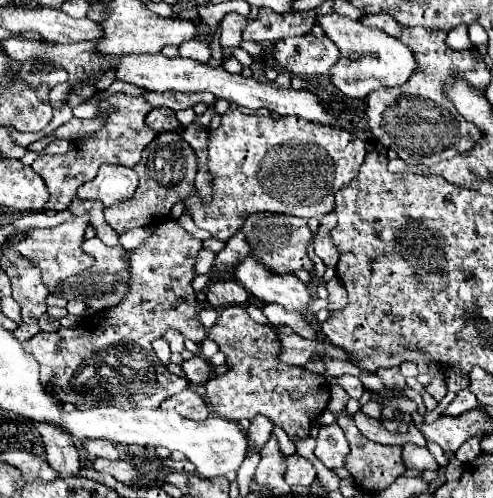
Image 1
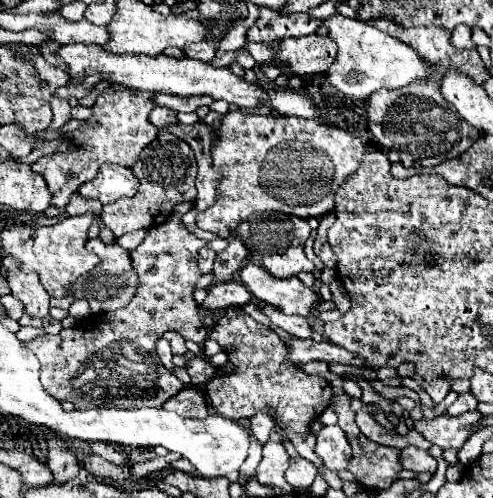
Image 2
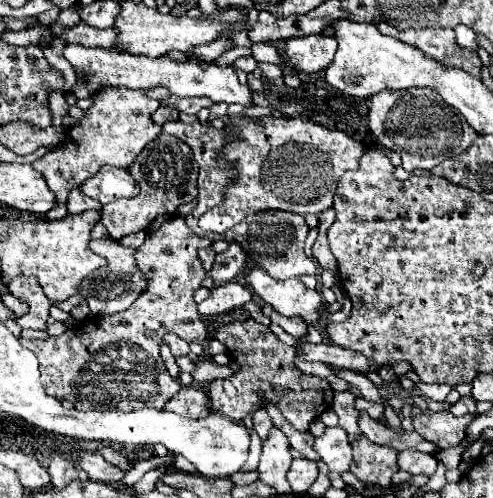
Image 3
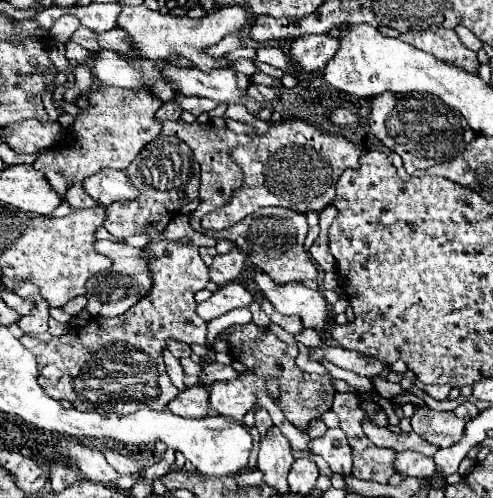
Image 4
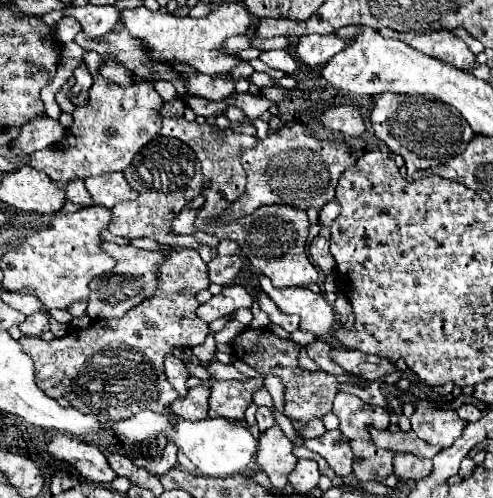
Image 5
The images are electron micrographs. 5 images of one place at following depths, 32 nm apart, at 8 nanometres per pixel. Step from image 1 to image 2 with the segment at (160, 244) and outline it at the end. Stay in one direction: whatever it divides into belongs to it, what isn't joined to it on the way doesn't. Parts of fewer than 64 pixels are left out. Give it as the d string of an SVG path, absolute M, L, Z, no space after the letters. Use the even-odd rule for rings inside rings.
M170 218L166 224L160 224L152 230L148 230L144 242L132 252L134 260L134 270L138 274L138 280L142 286L138 288L132 304L128 304L122 310L92 316L84 322L80 322L74 328L62 330L58 336L44 334L40 338L24 342L28 350L36 354L40 360L40 382L44 390L54 396L56 400L72 402L78 410L90 410L90 408L142 408L142 406L154 406L162 408L162 404L178 394L184 384L170 374L164 366L156 352L156 340L168 330L174 330L182 334L186 341L196 344L204 344L208 338L208 330L204 328L198 312L198 304L192 298L192 292L196 288L196 282L200 280L202 272L198 268L198 250L206 246L206 240L196 238L180 218Z

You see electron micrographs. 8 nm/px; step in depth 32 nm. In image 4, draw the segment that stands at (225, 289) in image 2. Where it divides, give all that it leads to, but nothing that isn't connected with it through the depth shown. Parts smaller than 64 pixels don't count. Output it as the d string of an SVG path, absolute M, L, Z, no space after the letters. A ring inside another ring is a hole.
M232 282L232 284L226 284L222 286L216 294L212 294L206 302L198 304L196 312L202 320L210 322L234 308L240 308L240 306L250 306L252 302L252 294L238 282Z

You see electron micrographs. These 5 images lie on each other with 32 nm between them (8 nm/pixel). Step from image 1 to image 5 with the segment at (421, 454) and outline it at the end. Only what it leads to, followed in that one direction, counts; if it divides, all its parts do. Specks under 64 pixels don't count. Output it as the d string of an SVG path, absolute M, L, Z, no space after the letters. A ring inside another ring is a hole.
M396 454L394 456L394 476L400 482L420 480L432 472L432 460L420 460L410 454Z

